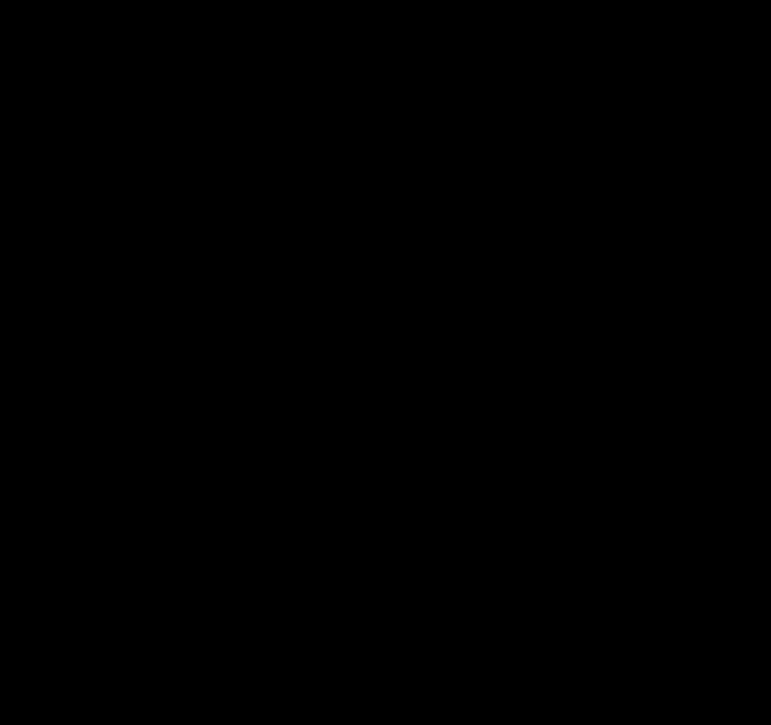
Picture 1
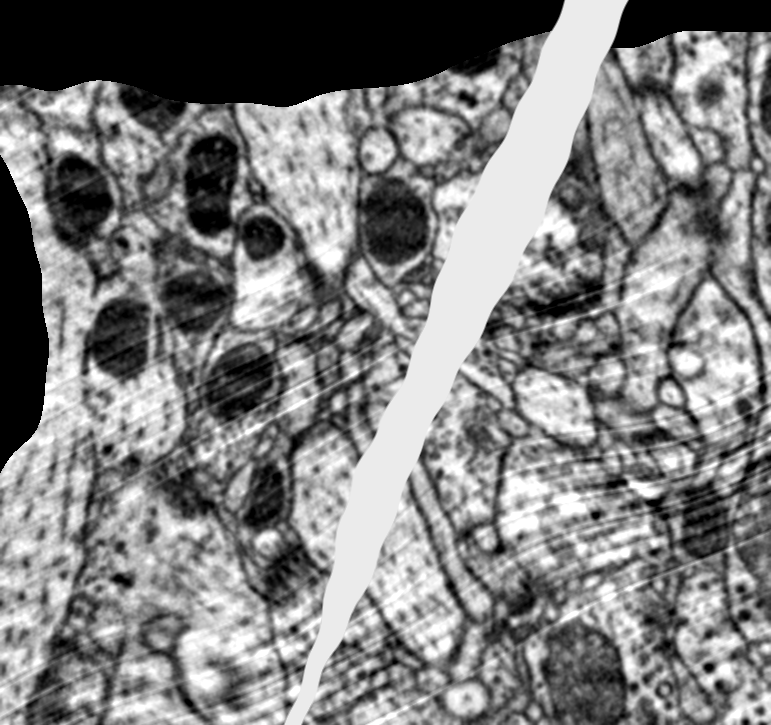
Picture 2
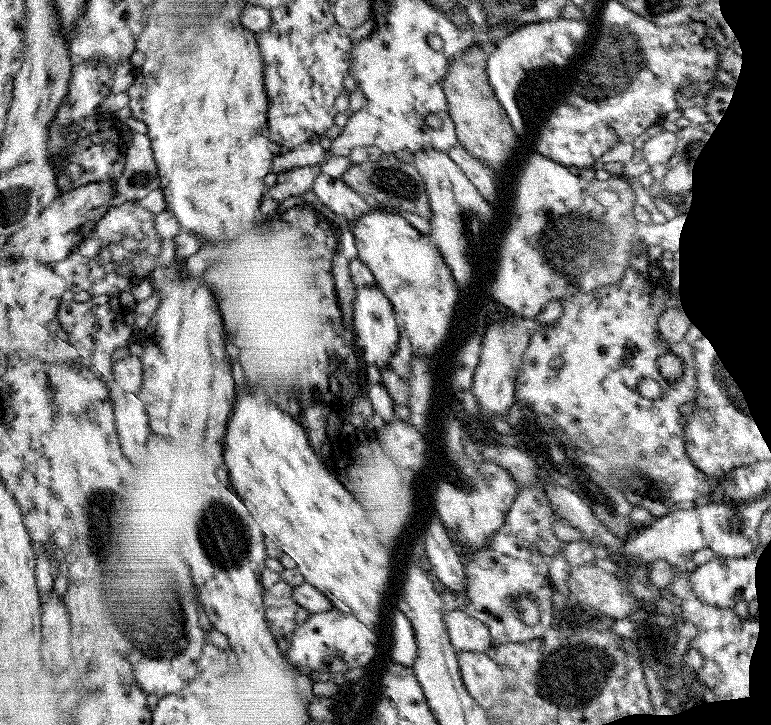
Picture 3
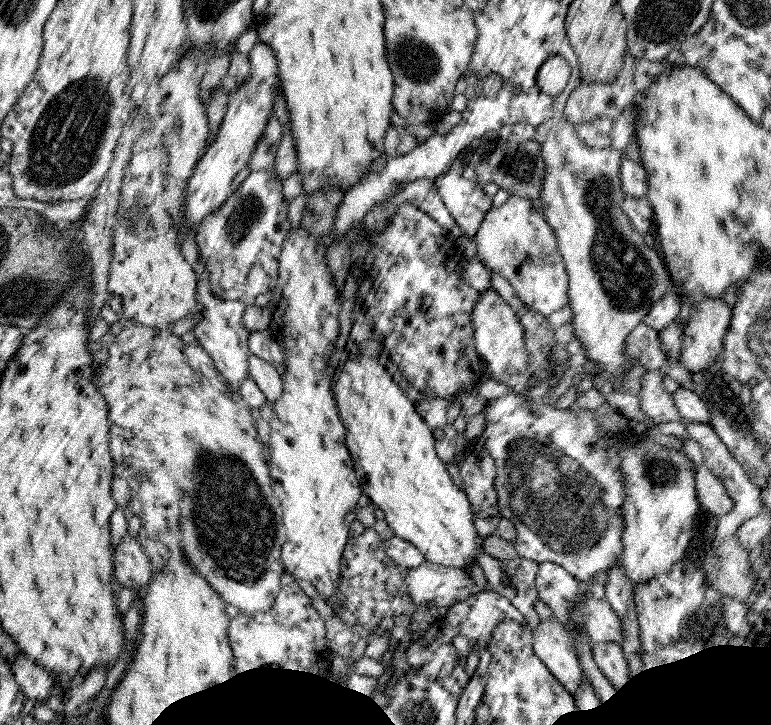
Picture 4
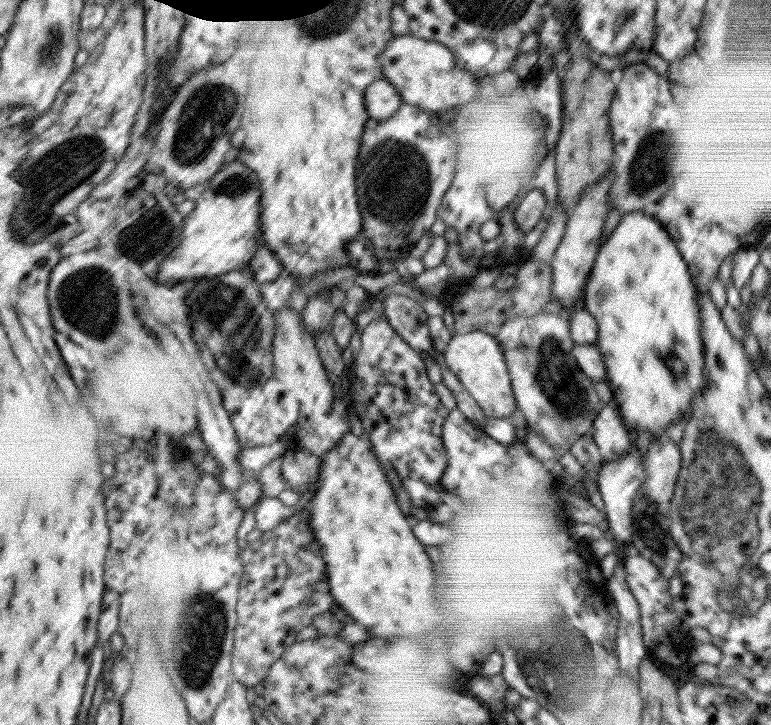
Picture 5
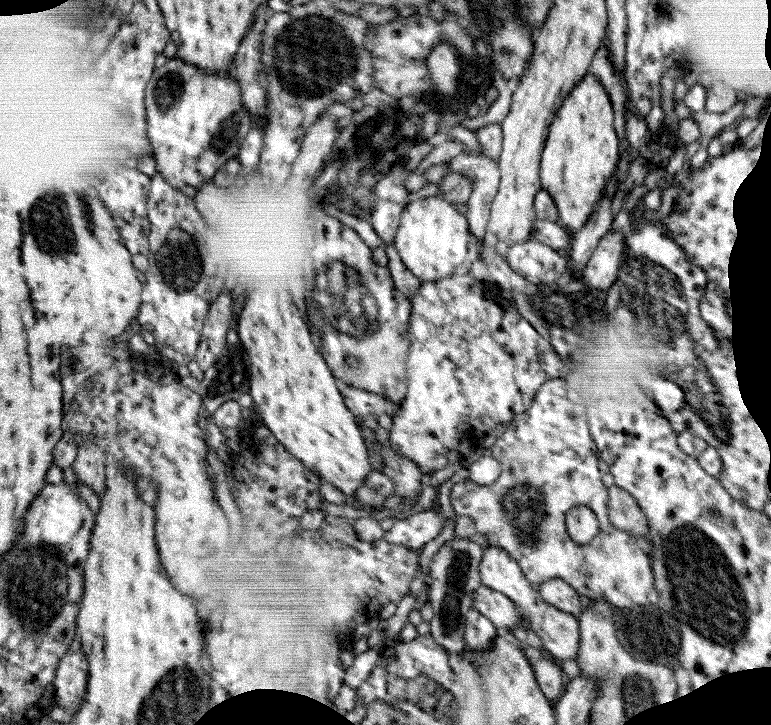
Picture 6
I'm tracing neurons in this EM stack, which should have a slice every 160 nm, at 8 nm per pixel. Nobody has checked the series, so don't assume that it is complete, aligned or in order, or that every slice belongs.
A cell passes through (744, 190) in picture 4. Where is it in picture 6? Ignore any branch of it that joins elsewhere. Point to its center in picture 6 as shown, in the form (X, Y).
(581, 153)

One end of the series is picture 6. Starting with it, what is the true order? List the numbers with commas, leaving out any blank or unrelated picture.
6, 2, 5, 4, 3

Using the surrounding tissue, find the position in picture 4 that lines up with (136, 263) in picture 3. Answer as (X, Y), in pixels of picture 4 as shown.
(254, 259)

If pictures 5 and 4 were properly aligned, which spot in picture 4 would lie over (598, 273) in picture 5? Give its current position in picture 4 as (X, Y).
(643, 112)

